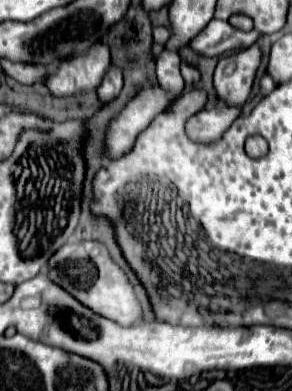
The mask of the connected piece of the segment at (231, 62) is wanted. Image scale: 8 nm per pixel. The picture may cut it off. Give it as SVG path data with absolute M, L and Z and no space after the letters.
M252 45L238 55L222 57L218 61L218 67L214 71L214 87L218 91L218 97L222 103L228 105L244 105L252 83L256 77L256 71L260 67L262 49L258 45Z

